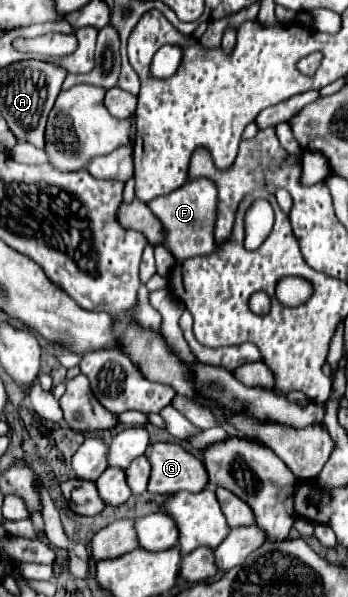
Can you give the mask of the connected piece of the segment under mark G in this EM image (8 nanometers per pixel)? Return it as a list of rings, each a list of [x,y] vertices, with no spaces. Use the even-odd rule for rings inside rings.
[[[153,443],[145,449],[151,463],[149,491],[157,495],[171,495],[177,491],[199,493],[207,483],[207,471],[201,459],[185,451],[179,443]]]

